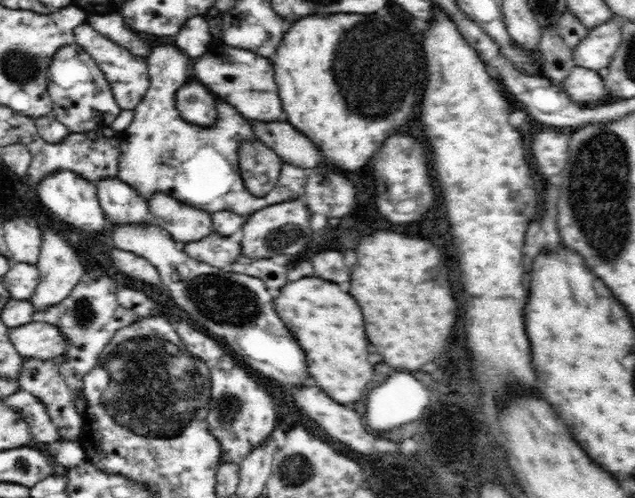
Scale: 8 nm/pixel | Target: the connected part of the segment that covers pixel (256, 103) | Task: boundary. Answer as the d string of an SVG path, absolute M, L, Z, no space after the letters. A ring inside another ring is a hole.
M223 42L197 57L193 70L199 82L217 94L219 102L224 101L235 107L249 121L285 121L281 98L277 96L271 59Z

